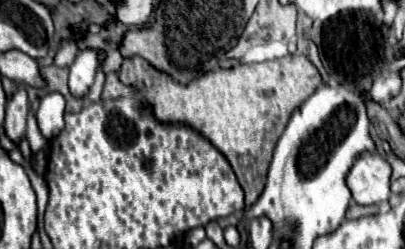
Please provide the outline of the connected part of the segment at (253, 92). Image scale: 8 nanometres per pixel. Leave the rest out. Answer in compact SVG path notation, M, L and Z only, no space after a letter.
M288 54L262 64L238 64L228 70L208 72L182 86L164 72L154 70L140 56L130 56L120 68L120 80L146 90L146 104L152 106L160 122L180 122L206 136L230 162L244 190L244 214L258 200L266 184L266 172L278 136L292 112L314 94L322 76L302 54Z

